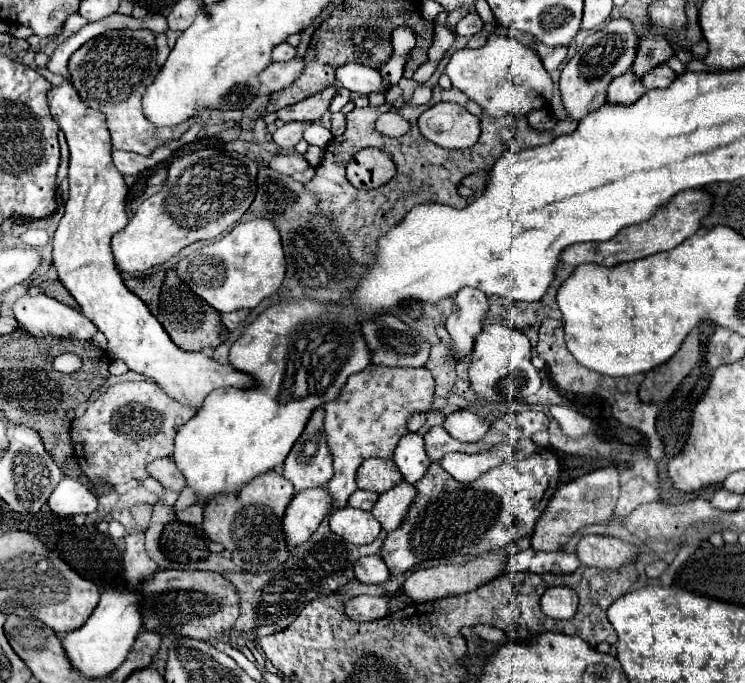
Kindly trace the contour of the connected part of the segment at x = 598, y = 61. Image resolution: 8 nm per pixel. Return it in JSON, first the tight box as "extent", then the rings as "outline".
{"extent":[560,19,638,121],"outline":[[[612,19],[602,25],[600,31],[586,37],[584,45],[576,51],[576,55],[566,63],[560,75],[560,95],[568,117],[580,121],[588,113],[596,111],[600,105],[606,103],[606,89],[614,77],[628,71],[632,65],[632,57],[636,53],[638,33],[626,19]]]}

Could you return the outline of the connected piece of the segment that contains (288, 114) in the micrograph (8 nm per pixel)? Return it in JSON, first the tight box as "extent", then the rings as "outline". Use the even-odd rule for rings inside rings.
{"extent":[276,87,336,123],"outline":[[[328,87],[296,105],[280,109],[276,115],[278,115],[278,119],[282,119],[286,123],[288,121],[318,121],[330,107],[334,93],[336,93],[336,87]]]}

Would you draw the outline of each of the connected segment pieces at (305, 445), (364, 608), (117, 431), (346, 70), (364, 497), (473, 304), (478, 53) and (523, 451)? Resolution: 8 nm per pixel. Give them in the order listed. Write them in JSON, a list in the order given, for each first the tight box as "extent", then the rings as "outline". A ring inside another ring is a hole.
[{"extent":[284,409,332,491],"outline":[[[324,409],[312,411],[306,429],[294,443],[290,455],[284,461],[284,477],[292,481],[294,491],[310,487],[324,487],[332,477],[332,455],[326,445],[324,433]]]},{"extent":[346,595,392,621],"outline":[[[358,595],[352,601],[354,601],[354,605],[348,603],[348,607],[346,607],[348,617],[354,617],[354,621],[374,621],[374,619],[382,619],[388,615],[390,605],[392,605],[392,595],[378,595],[378,597]]]},{"extent":[72,383,196,485],"outline":[[[116,383],[108,387],[96,401],[92,401],[86,413],[72,421],[74,457],[92,483],[106,481],[110,485],[128,483],[130,479],[148,477],[146,463],[168,457],[174,449],[176,431],[188,423],[196,411],[170,399],[156,383]]]},{"extent":[336,63,382,95],"outline":[[[346,63],[336,71],[336,81],[352,93],[370,95],[382,91],[382,77],[378,69],[362,63]]]},{"extent":[348,489,378,511],"outline":[[[356,489],[356,493],[348,499],[348,505],[350,507],[358,507],[358,509],[364,509],[364,511],[370,511],[374,507],[374,501],[378,499],[376,493],[370,493],[370,491],[360,491]]]},{"extent":[444,287,488,355],"outline":[[[464,287],[454,297],[454,313],[446,319],[444,327],[456,343],[456,349],[464,355],[470,355],[474,337],[482,331],[482,323],[488,313],[488,297],[478,289]]]},{"extent":[446,35,552,117],"outline":[[[490,35],[488,43],[480,49],[456,51],[446,65],[446,75],[456,89],[466,93],[492,117],[526,115],[532,109],[548,105],[552,97],[552,79],[544,73],[538,55],[530,47],[504,35]]]},{"extent":[382,411,558,575],"outline":[[[522,411],[518,415],[506,415],[506,417],[498,419],[492,425],[492,433],[488,433],[488,437],[476,445],[474,443],[460,443],[460,441],[452,439],[444,427],[432,427],[424,435],[426,453],[432,459],[432,465],[428,467],[426,475],[416,483],[418,495],[416,495],[404,523],[400,525],[400,529],[388,533],[388,537],[382,545],[382,559],[386,561],[392,575],[404,573],[404,571],[412,569],[414,565],[420,565],[428,559],[442,559],[442,557],[450,557],[450,555],[482,555],[482,553],[488,553],[492,549],[506,547],[508,543],[518,541],[522,537],[530,537],[534,533],[536,521],[540,519],[540,513],[544,513],[548,499],[552,497],[552,493],[556,491],[556,485],[558,485],[558,477],[556,477],[558,475],[558,459],[556,459],[556,455],[552,451],[536,447],[530,439],[532,433],[542,431],[542,429],[548,429],[548,417],[546,417],[546,413],[538,413],[538,411]],[[504,437],[520,441],[520,447],[516,449],[514,459],[500,463],[498,467],[486,471],[484,475],[480,475],[476,481],[472,481],[468,485],[458,483],[456,479],[452,479],[452,475],[448,475],[440,467],[440,459],[450,451],[460,451],[460,453],[478,453],[482,449],[488,451]]]}]

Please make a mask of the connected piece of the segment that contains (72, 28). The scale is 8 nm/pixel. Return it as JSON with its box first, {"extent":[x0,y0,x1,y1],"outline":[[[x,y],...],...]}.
{"extent":[64,13,88,33],"outline":[[[74,13],[74,15],[68,17],[68,21],[64,23],[64,31],[66,31],[66,33],[76,33],[76,31],[80,31],[86,23],[88,23],[88,21],[86,21],[80,13]]]}

